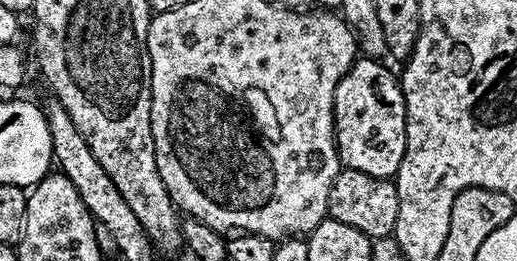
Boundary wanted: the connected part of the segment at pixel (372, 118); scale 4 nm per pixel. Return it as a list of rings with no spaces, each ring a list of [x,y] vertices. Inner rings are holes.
[[[366,56],[360,57],[351,66],[351,71],[337,84],[335,93],[335,147],[339,161],[346,169],[366,172],[369,176],[394,179],[401,168],[401,160],[407,147],[407,109],[402,81],[383,66],[382,61]]]

